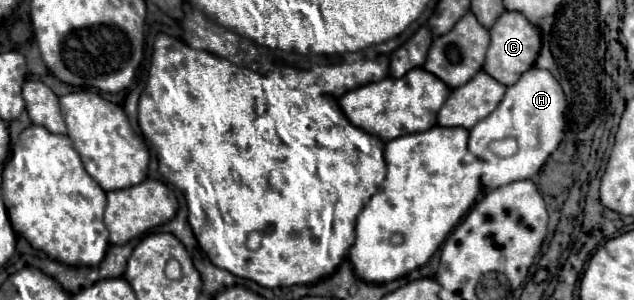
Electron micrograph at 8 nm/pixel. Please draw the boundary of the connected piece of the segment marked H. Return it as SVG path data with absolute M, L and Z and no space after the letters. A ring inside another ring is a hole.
M530 68L520 76L516 84L508 86L506 96L502 98L498 108L470 130L470 140L468 140L470 152L488 162L488 172L482 176L482 182L488 188L496 188L516 180L528 180L534 174L538 174L546 158L562 142L564 108L566 108L566 98L564 98L562 86L548 70ZM508 136L516 138L518 152L512 158L498 158L490 154L488 144L492 140L502 140Z

